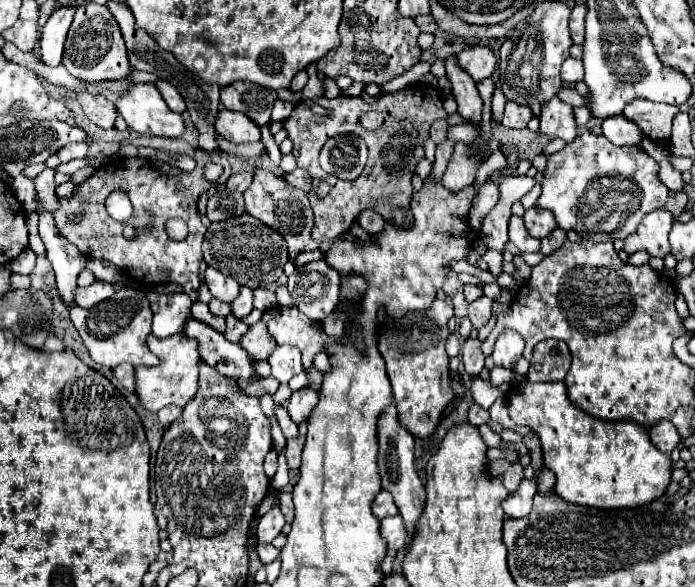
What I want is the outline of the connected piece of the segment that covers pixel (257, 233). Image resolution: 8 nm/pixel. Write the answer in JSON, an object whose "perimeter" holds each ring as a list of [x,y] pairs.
{"perimeter":[[[242,214],[238,218],[212,222],[206,236],[204,236],[204,260],[208,266],[218,268],[226,276],[232,276],[238,280],[240,286],[258,288],[258,286],[270,286],[274,284],[282,272],[288,258],[286,240],[278,232],[274,232],[270,226],[262,224],[260,220],[252,218],[250,214]]]}

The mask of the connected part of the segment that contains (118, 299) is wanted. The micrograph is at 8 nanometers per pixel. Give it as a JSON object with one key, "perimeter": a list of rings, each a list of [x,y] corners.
{"perimeter":[[[118,288],[110,300],[104,300],[96,306],[96,314],[88,318],[88,308],[66,308],[72,324],[78,328],[78,334],[84,340],[84,346],[88,348],[88,354],[94,362],[114,368],[122,362],[128,362],[132,366],[156,366],[158,358],[148,350],[146,336],[150,334],[152,324],[152,310],[146,294],[142,290],[132,288]]]}

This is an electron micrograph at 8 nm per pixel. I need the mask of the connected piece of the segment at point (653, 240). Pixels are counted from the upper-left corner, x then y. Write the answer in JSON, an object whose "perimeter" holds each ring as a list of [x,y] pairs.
{"perimeter":[[[654,210],[646,214],[634,234],[624,240],[624,252],[634,254],[638,250],[648,252],[650,256],[664,258],[670,254],[668,234],[672,228],[672,214],[668,210]]]}

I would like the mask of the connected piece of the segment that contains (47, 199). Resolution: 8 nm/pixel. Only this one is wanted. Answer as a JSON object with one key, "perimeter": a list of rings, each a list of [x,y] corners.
{"perimeter":[[[46,168],[42,174],[38,174],[38,176],[34,178],[34,188],[36,188],[34,200],[36,200],[38,212],[46,209],[54,213],[59,207],[58,197],[55,192],[55,174],[56,170]]]}

